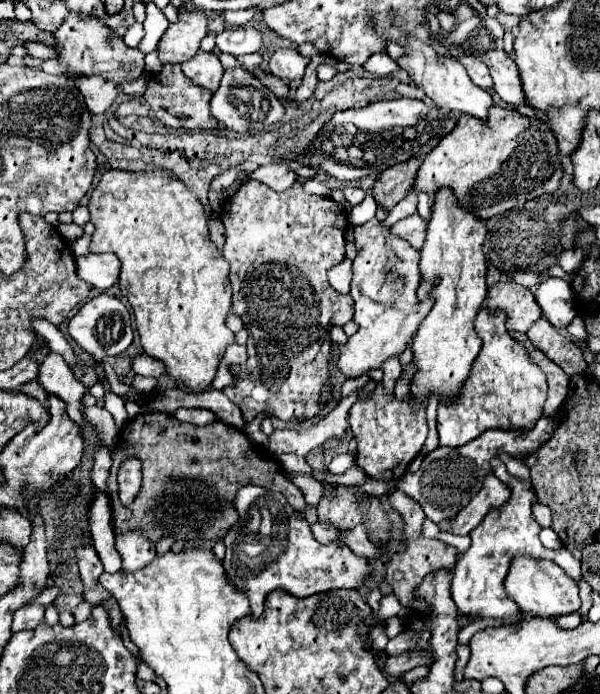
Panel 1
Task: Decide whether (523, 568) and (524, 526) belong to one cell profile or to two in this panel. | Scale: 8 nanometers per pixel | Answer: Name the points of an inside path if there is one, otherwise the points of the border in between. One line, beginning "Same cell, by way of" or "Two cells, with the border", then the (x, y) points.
Two cells, with the border (505, 589), (504, 581), (508, 576), (510, 567), (513, 565), (513, 560), (515, 556), (532, 556), (535, 560), (551, 561)

